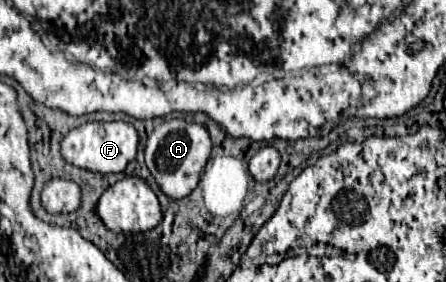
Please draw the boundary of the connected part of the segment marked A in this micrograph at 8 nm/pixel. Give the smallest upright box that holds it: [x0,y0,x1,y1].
[145,120,211,200]

